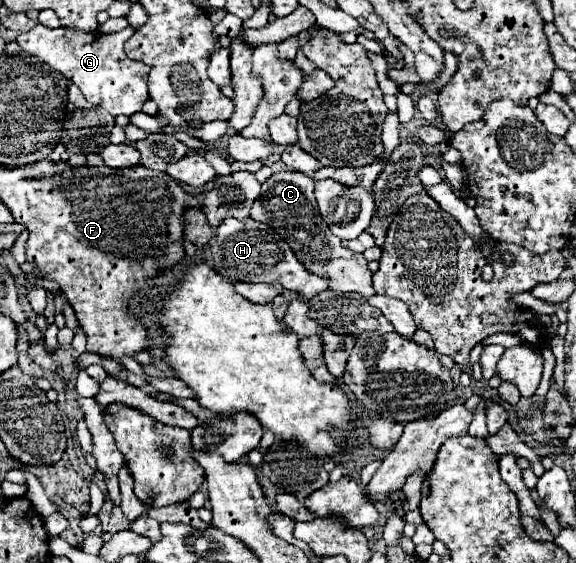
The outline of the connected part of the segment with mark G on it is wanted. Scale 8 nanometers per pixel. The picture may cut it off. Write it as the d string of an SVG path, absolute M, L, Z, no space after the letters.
M35 25L31 31L25 31L17 37L17 43L21 49L33 57L37 57L41 63L49 65L51 69L65 75L71 83L75 83L83 97L109 111L111 115L133 115L141 111L141 105L147 101L147 73L149 67L131 61L125 51L123 43L133 35L133 27L127 27L119 33L103 35L103 33L85 33L75 29L49 29L45 25Z

